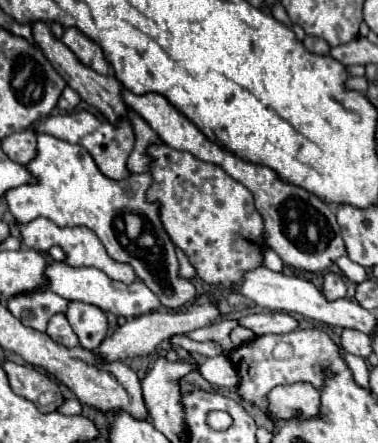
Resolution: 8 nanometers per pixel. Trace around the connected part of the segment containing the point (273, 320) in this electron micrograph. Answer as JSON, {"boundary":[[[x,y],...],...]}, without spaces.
{"boundary":[[[259,313],[259,315],[245,315],[239,319],[239,325],[251,329],[257,337],[261,335],[279,335],[291,333],[297,329],[297,321],[287,313]]]}

